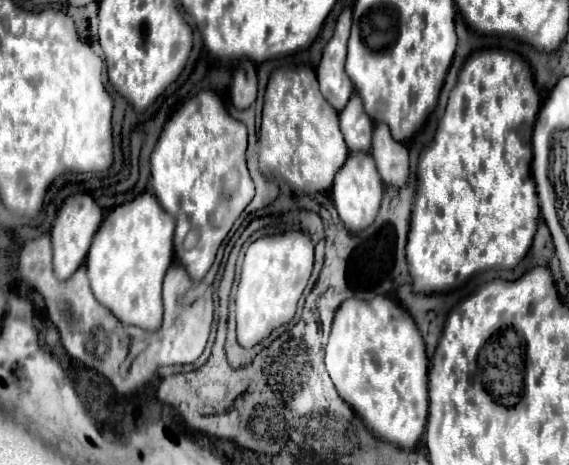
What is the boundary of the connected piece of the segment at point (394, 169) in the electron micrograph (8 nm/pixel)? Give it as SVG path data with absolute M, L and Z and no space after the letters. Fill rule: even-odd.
M384 122L374 126L372 136L372 158L376 160L376 168L380 172L380 178L384 184L390 184L394 188L406 186L408 180L408 150L402 142L396 142L384 126Z

